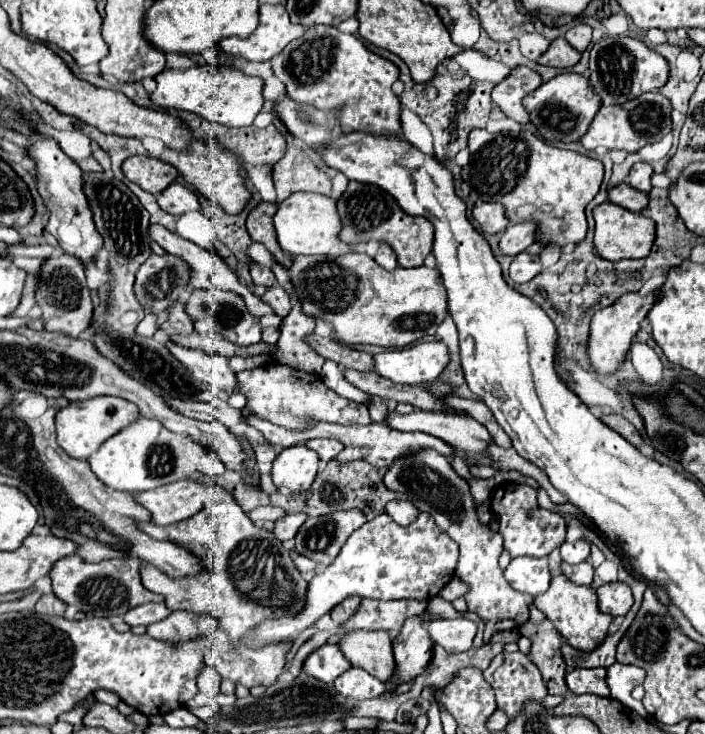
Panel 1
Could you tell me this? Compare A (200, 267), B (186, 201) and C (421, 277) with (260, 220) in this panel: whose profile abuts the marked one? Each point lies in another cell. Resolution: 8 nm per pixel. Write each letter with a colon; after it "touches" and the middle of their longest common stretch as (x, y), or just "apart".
A: apart
B: apart
C: touches (292, 263)

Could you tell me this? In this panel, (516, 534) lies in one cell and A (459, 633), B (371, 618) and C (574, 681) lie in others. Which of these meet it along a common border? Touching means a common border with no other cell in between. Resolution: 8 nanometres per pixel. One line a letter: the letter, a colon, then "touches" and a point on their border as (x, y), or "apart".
A: apart
B: apart
C: apart

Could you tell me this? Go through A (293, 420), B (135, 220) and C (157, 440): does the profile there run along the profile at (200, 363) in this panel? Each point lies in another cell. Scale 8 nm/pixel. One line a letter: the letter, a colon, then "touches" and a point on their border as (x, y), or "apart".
A: touches (237, 382)
B: touches (185, 366)
C: apart

